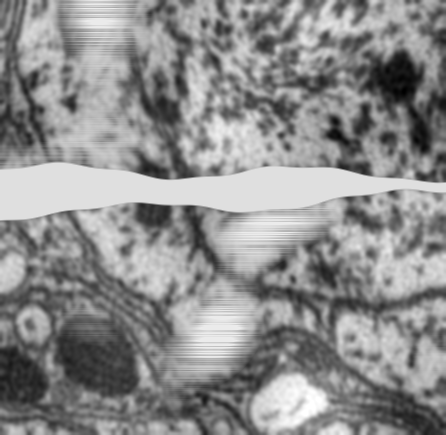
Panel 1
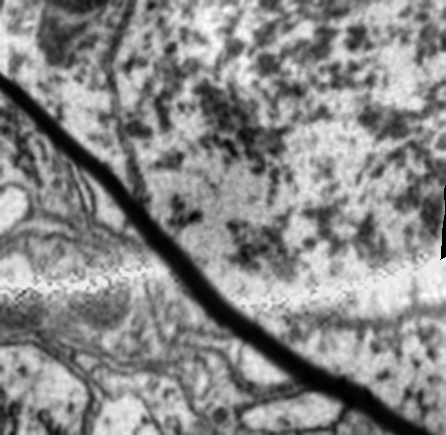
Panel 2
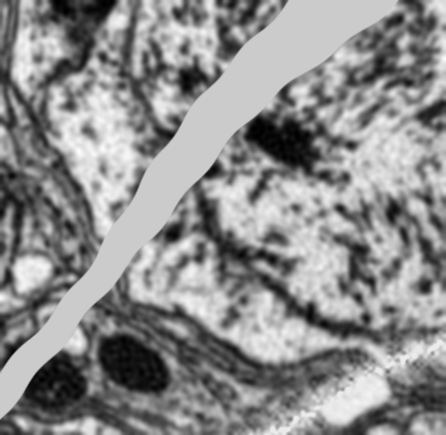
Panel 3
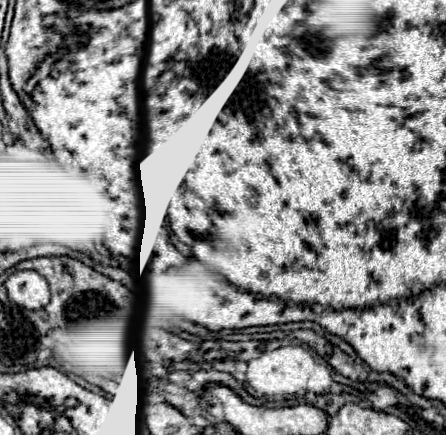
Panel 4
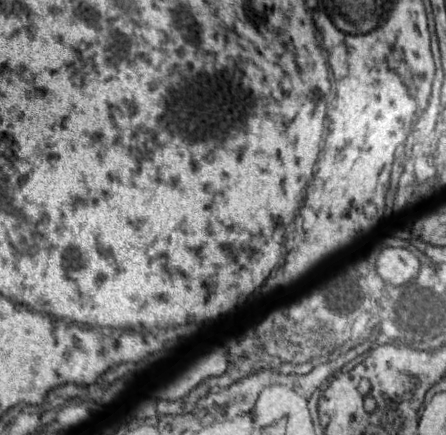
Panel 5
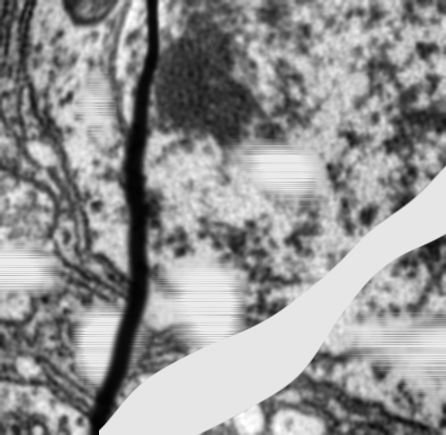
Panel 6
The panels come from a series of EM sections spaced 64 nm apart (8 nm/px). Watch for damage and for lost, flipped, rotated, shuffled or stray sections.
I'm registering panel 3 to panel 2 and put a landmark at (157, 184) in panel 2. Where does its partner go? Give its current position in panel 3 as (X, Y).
(237, 217)

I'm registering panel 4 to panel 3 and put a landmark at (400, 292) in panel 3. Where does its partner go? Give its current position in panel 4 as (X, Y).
(347, 259)

